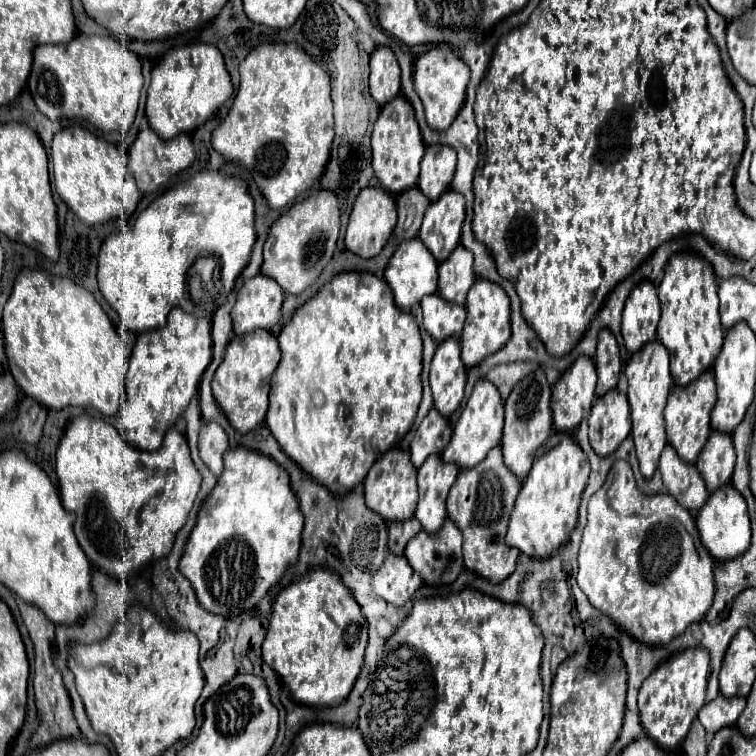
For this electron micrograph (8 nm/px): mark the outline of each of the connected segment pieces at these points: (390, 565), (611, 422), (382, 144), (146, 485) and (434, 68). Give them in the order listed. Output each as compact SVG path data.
M387 555L383 569L375 573L375 581L373 581L375 593L395 607L401 607L405 601L409 601L421 585L423 579L419 577L419 573L411 569L407 559L391 557L391 555Z
M613 389L605 397L597 397L595 405L593 405L591 413L589 413L589 441L591 441L591 447L595 449L595 453L599 457L611 455L625 441L625 437L629 433L631 433L631 417L629 417L627 395Z
M399 95L385 107L381 107L379 119L373 127L371 135L371 149L373 149L373 169L389 193L399 195L405 189L411 189L419 179L419 161L425 153L425 143L419 131L419 125L415 121L415 111L411 109L411 103Z
M91 415L69 423L55 453L55 471L61 503L77 515L79 545L97 569L121 581L173 549L175 535L185 525L201 487L187 439L175 427L167 431L157 451L139 451L125 443L111 423Z
M435 47L415 61L413 71L413 85L423 101L427 123L433 131L445 131L451 121L457 117L463 101L465 101L465 87L469 81L469 69L461 57L457 57L449 47Z

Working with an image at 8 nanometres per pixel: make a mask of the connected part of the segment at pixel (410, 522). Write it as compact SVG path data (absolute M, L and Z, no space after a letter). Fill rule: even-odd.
M411 517L407 521L389 523L389 551L393 555L403 555L407 541L413 539L419 531L421 531L421 525L415 517Z

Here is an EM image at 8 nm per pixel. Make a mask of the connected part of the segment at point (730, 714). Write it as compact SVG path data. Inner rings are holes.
M719 695L715 701L709 701L699 711L699 721L707 733L717 733L725 725L735 725L743 709L745 709L745 697L727 699Z

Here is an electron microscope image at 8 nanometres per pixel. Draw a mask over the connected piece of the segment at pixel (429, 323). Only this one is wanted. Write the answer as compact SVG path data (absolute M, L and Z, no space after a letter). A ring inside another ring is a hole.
M437 293L423 297L423 325L427 333L437 341L445 341L447 337L461 337L463 323L465 323L465 307L461 305L447 305L443 297Z

